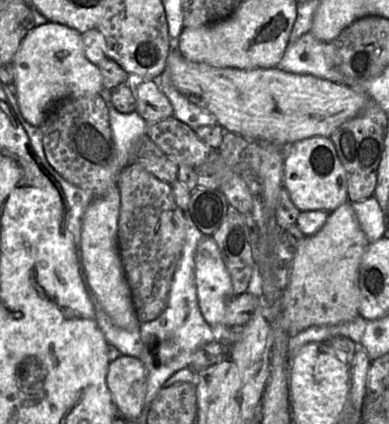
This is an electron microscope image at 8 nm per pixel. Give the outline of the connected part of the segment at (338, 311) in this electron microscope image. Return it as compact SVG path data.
M349 201L329 213L318 233L304 237L294 249L289 283L281 298L279 318L290 335L312 326L341 324L359 316L359 267L369 245Z

